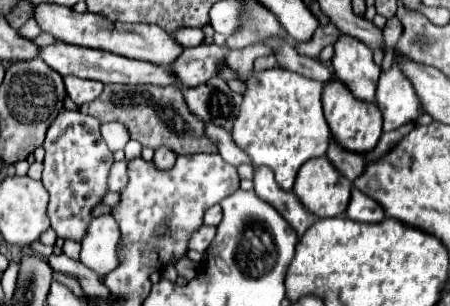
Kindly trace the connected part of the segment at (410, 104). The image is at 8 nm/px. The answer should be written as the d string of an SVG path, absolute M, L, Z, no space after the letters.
M397 65L381 73L375 99L377 99L375 101L377 107L383 113L383 131L393 131L409 121L415 121L423 113L415 89L403 77Z

